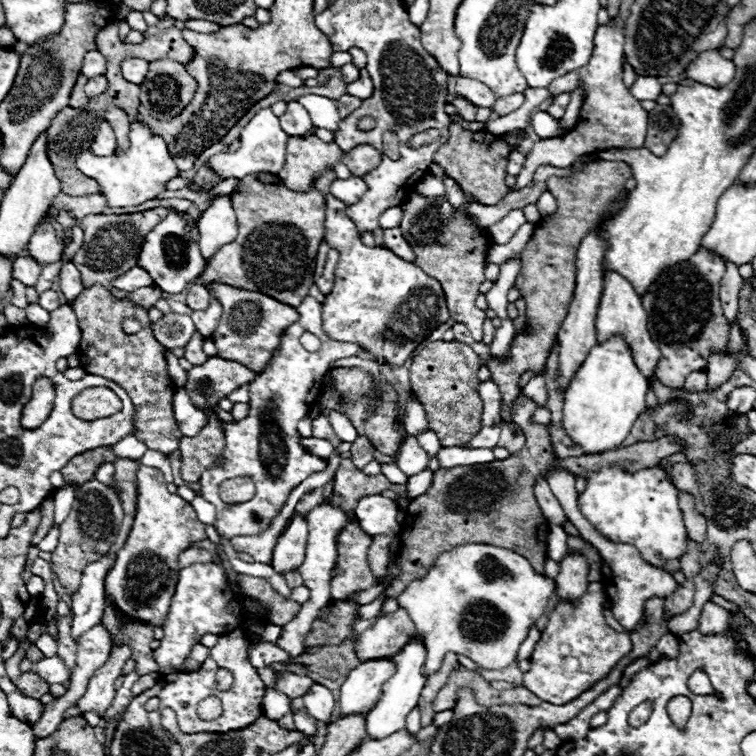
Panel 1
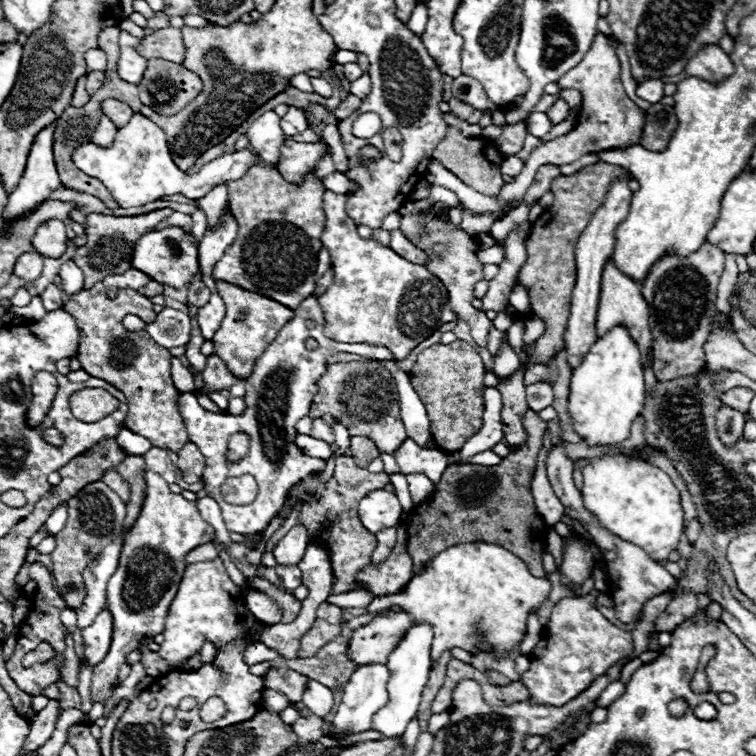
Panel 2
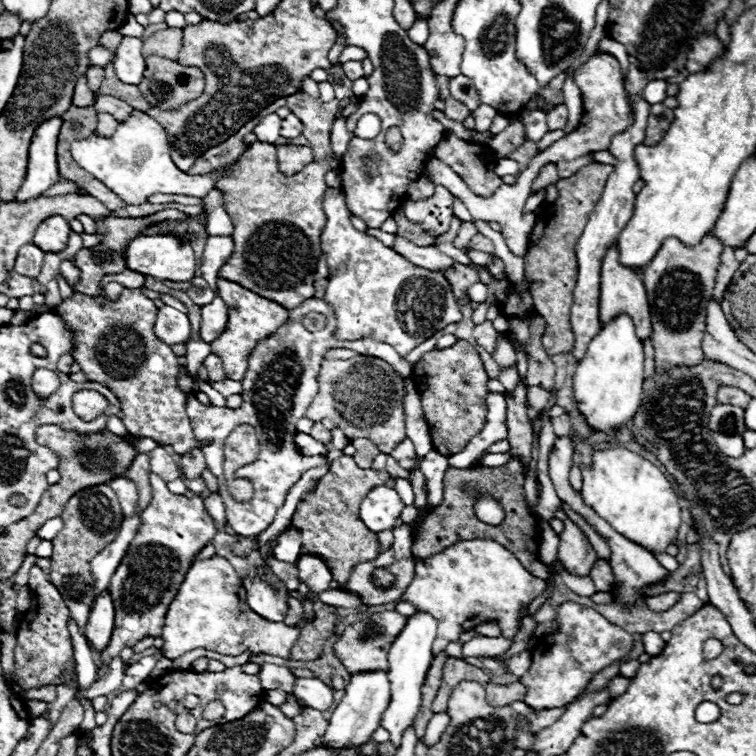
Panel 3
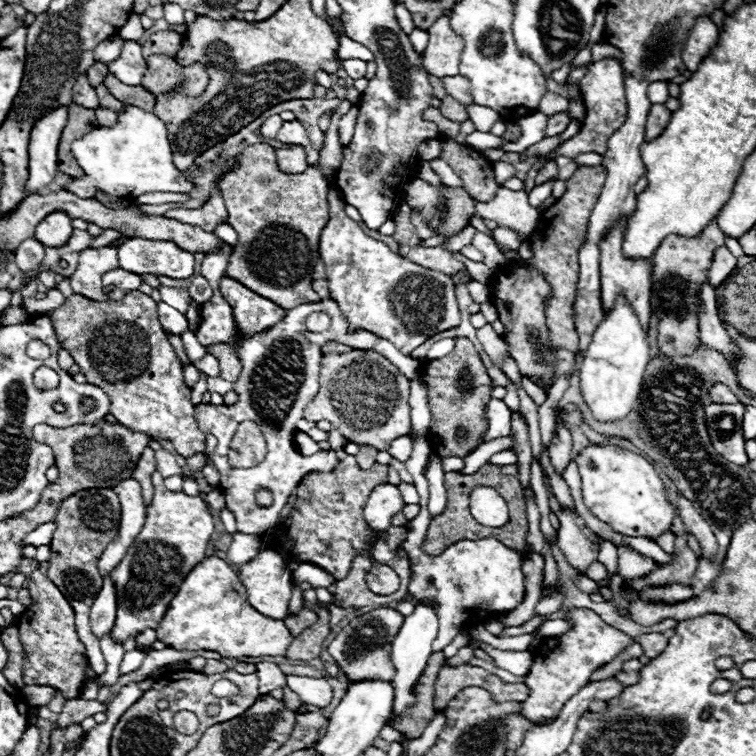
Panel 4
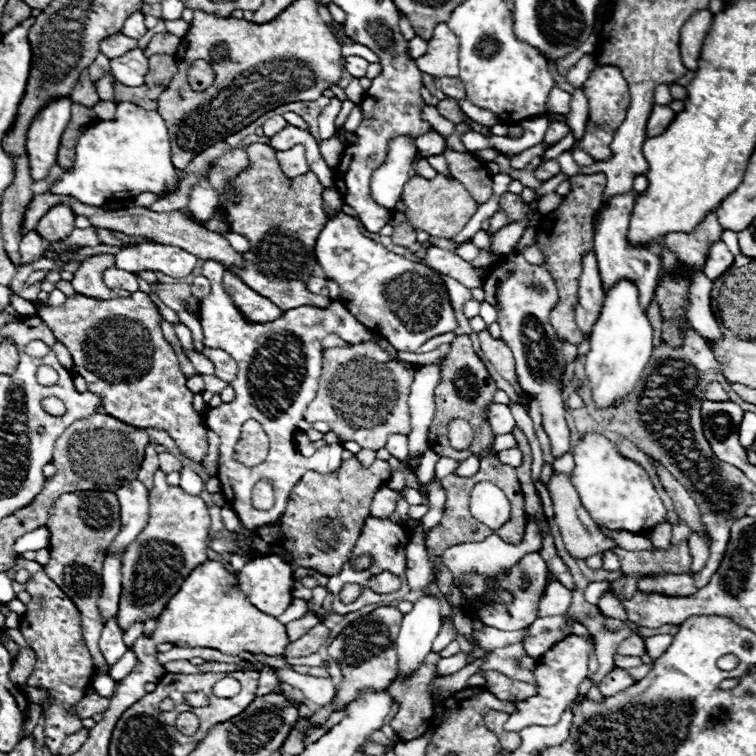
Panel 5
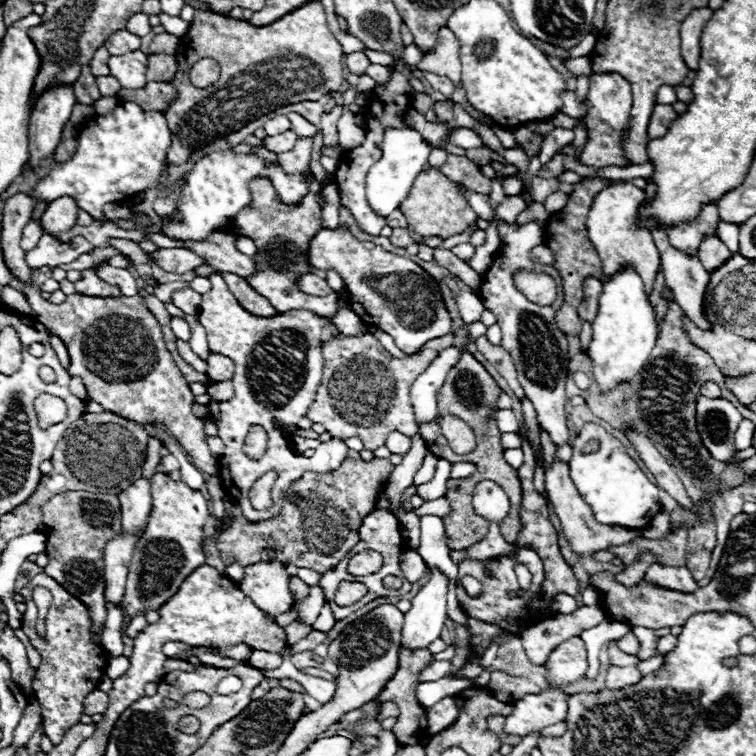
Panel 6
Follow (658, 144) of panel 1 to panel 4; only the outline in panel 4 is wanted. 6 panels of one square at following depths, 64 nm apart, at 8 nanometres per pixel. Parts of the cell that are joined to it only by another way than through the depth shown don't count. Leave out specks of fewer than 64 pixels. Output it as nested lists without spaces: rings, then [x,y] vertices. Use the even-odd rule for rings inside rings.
[[[652,104],[648,120],[646,120],[646,140],[658,138],[666,130],[670,116],[672,116],[672,112],[664,104]]]

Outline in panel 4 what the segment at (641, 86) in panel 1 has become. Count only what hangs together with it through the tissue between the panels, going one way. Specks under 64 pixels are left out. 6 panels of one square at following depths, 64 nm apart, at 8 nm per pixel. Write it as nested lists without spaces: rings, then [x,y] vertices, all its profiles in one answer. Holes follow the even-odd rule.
[[[656,82],[648,86],[648,98],[652,104],[664,104],[670,94],[668,94],[668,82]]]

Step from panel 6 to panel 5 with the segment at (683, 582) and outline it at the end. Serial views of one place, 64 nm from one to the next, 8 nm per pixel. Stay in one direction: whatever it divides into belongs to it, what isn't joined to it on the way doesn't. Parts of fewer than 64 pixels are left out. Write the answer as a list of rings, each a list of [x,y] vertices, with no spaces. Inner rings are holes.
[[[654,574],[638,580],[640,592],[658,592],[668,596],[692,596],[698,588],[692,574]]]

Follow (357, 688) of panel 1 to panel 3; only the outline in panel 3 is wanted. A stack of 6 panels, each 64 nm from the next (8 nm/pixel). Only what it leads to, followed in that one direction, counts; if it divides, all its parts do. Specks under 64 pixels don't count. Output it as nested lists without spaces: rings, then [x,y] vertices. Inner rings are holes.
[[[386,672],[354,674],[344,690],[346,690],[346,694],[344,694],[342,702],[336,706],[336,710],[332,712],[332,718],[328,722],[324,742],[322,742],[322,748],[334,750],[334,752],[360,748],[360,746],[372,742],[372,734],[374,734],[374,730],[378,730],[382,714],[386,712],[384,708],[390,704],[390,682],[388,682]]]

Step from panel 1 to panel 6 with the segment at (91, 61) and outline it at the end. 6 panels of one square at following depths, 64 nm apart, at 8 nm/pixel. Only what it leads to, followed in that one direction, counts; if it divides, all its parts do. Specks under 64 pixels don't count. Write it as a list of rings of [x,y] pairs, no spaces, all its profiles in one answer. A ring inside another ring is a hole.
[[[118,30],[118,32],[114,32],[108,40],[106,40],[106,44],[104,44],[106,48],[108,48],[108,52],[114,56],[122,56],[122,54],[126,54],[126,52],[134,52],[134,50],[138,50],[140,48],[140,36],[134,36],[132,32],[128,32],[128,30]]]

